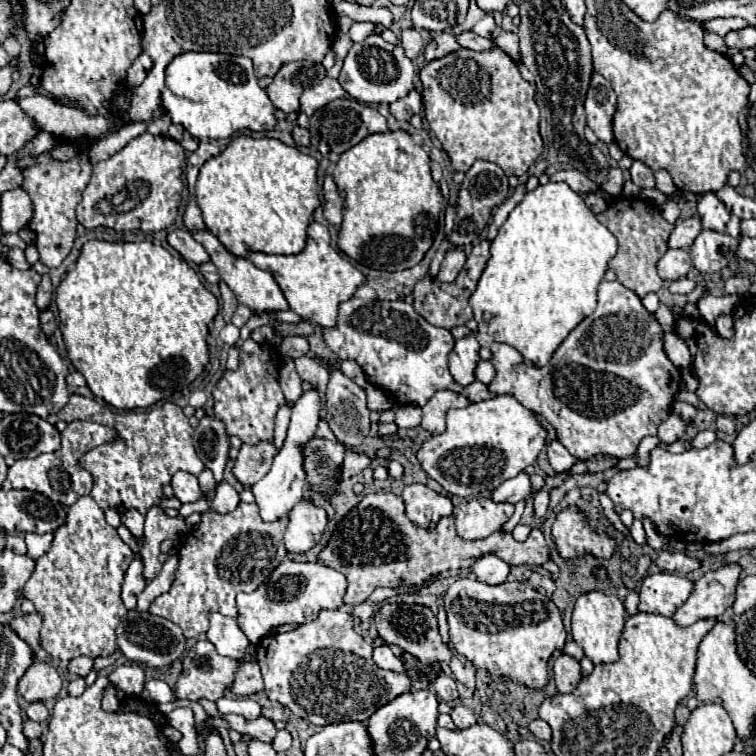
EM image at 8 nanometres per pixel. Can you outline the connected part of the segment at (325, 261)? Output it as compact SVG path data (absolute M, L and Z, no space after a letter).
M311 222L307 228L307 244L303 252L291 256L275 256L265 252L247 252L247 258L261 270L271 272L291 310L317 322L319 326L335 326L337 306L353 296L353 292L365 282L365 276L349 264L337 250L331 248L329 230L323 224Z

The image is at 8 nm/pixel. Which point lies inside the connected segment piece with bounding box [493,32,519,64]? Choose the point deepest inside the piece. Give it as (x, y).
(508, 41)

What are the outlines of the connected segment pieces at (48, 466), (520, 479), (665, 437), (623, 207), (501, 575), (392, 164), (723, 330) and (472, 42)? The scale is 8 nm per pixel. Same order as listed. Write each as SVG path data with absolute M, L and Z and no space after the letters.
M71 422L67 424L67 428L61 432L61 448L51 452L51 454L41 454L37 458L21 458L15 460L15 464L9 468L7 480L11 482L13 488L25 488L31 492L39 492L43 496L47 496L51 502L59 502L63 506L73 506L81 496L87 496L91 492L93 480L91 474L85 472L79 466L79 458L93 450L95 446L101 446L105 442L113 442L115 440L115 430L111 430L109 426L103 424L95 424L95 422Z
M519 472L519 476L505 480L499 488L493 490L493 500L495 502L509 502L509 504L517 504L525 498L529 498L533 494L531 482L529 482L529 474L527 472Z
M671 414L669 420L665 420L659 426L659 432L657 432L661 444L671 444L671 442L679 440L683 434L685 434L685 422L677 414Z
M625 196L613 198L613 202L607 206L607 210L601 212L601 214L597 214L597 220L601 224L605 224L613 232L613 236L617 238L617 242L619 242L619 250L617 250L615 258L609 262L609 270L613 270L617 274L617 282L621 282L623 286L627 286L629 290L633 290L641 298L647 292L657 292L665 282L659 278L655 266L657 266L657 260L667 252L667 240L669 240L669 234L673 230L673 224L669 224L661 216L661 210L655 204L651 204L647 200L641 200L641 198L625 198Z
M481 556L475 566L473 566L473 572L477 576L479 582L483 584L503 584L509 576L509 564L505 564L503 560L499 560L497 556Z
M397 130L385 134L369 134L359 144L341 154L339 162L335 164L333 178L339 194L343 196L343 222L337 240L337 246L343 254L367 268L387 272L401 272L413 268L423 260L437 232L443 196L439 186L431 178L427 152L419 144L415 144L415 140L407 132Z
M729 314L725 316L719 316L717 324L715 324L715 330L721 338L731 338L733 336L733 318Z
M461 32L457 36L457 42L463 46L463 48L469 48L469 50L479 50L479 52L485 52L485 50L495 50L497 46L489 40L489 38L481 38L473 32Z

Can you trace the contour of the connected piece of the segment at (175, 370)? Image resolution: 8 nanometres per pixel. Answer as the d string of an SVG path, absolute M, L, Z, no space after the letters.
M89 240L83 244L81 254L75 262L75 268L69 270L65 274L65 278L61 280L57 292L55 292L55 304L59 310L59 330L63 334L65 340L65 348L67 348L67 356L71 360L71 364L75 366L77 372L81 372L87 380L89 390L105 400L107 404L121 408L121 410L133 410L133 408L147 408L159 400L167 400L171 398L177 390L187 388L205 368L205 364L209 362L209 354L207 354L207 334L209 334L209 324L213 322L219 306L217 306L217 298L201 284L199 276L195 274L195 270L191 270L187 266L187 262L181 256L173 256L171 252L167 252L163 246L157 246L153 242L105 242L105 240Z

